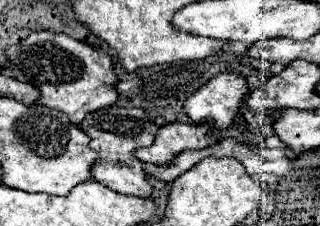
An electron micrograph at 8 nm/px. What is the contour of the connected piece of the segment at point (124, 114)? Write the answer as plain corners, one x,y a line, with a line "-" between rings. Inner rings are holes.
119,106
101,108
97,112
87,114
79,124
79,128
83,128
83,132
89,134
91,148
99,152
99,162
93,166
93,178
97,182
125,196
151,198
153,186
149,184
149,176
145,174
145,164
135,156
135,150
141,146
151,146
155,140
155,134
159,132
159,126
151,122
145,110
119,108

